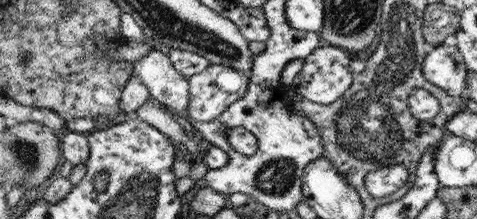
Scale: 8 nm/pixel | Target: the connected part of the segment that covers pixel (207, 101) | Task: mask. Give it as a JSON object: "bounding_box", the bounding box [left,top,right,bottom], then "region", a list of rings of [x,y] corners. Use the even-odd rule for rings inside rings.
{"bounding_box":[188,64,248,123],"region":[[[209,64],[189,80],[188,118],[210,123],[248,90],[248,74],[224,64]]]}

